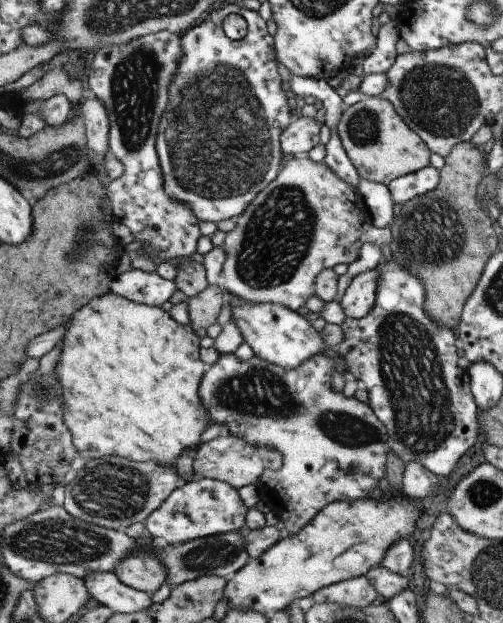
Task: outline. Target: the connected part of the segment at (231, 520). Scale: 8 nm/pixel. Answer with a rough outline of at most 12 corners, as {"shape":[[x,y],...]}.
{"shape":[[192,479],[144,523],[170,545],[240,531],[230,483]]}

